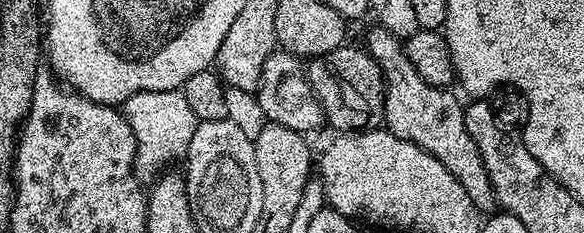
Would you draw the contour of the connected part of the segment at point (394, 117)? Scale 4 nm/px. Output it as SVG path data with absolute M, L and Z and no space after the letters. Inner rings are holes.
M374 25L372 29L367 51L385 74L384 125L395 136L435 156L435 160L439 160L439 164L443 164L443 168L447 168L447 172L451 172L451 176L463 184L464 191L471 196L471 204L475 204L477 210L492 211L497 206L497 197L491 176L487 176L483 156L479 156L479 148L475 148L475 140L471 132L467 132L463 102L452 94L452 89L427 84L427 80L415 72L415 64L407 60L402 39L396 38L382 26Z

